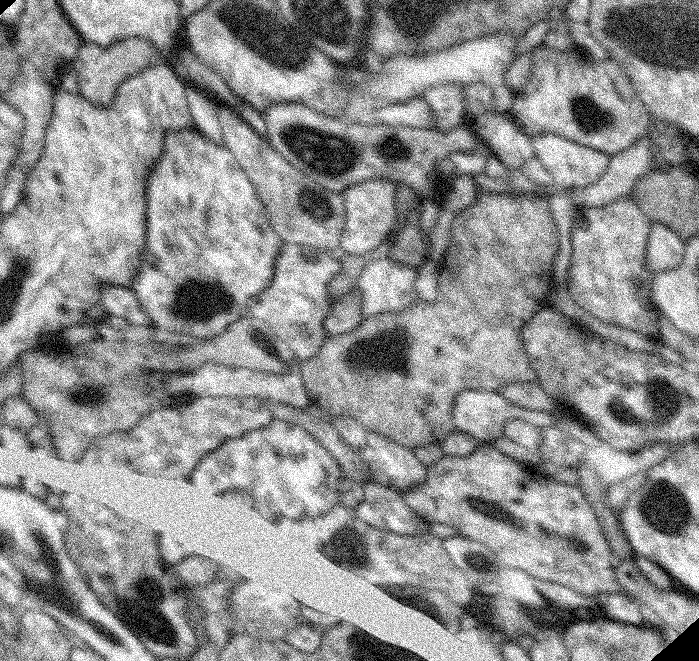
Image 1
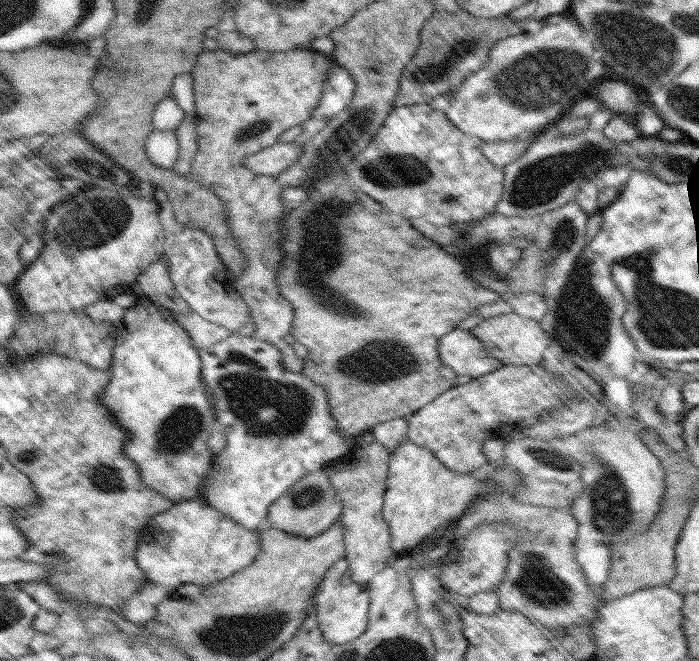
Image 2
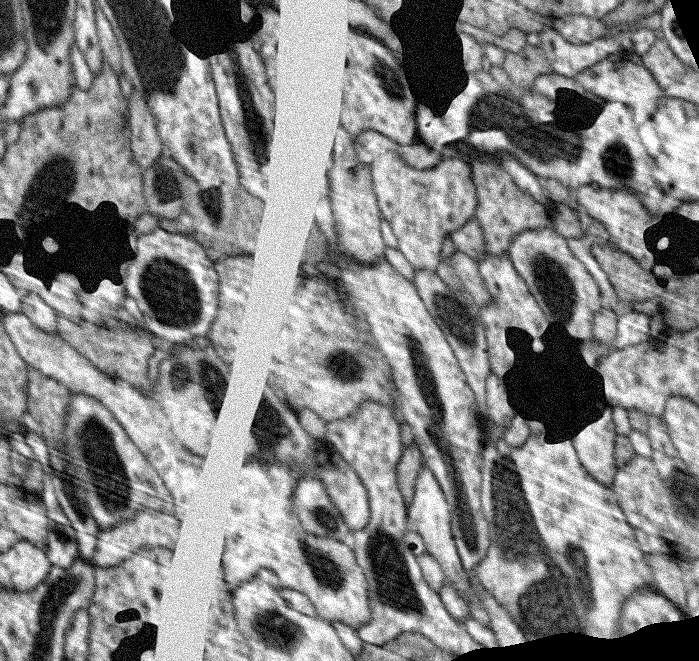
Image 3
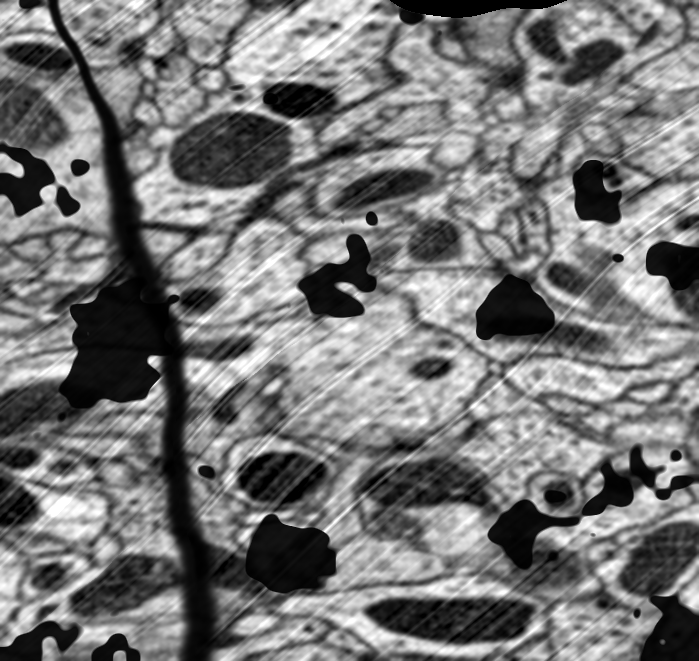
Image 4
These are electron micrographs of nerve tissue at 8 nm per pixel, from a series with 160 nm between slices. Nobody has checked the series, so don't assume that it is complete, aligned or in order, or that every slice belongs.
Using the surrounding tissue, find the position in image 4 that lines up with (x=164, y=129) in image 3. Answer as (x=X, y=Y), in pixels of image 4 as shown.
(x=155, y=417)

